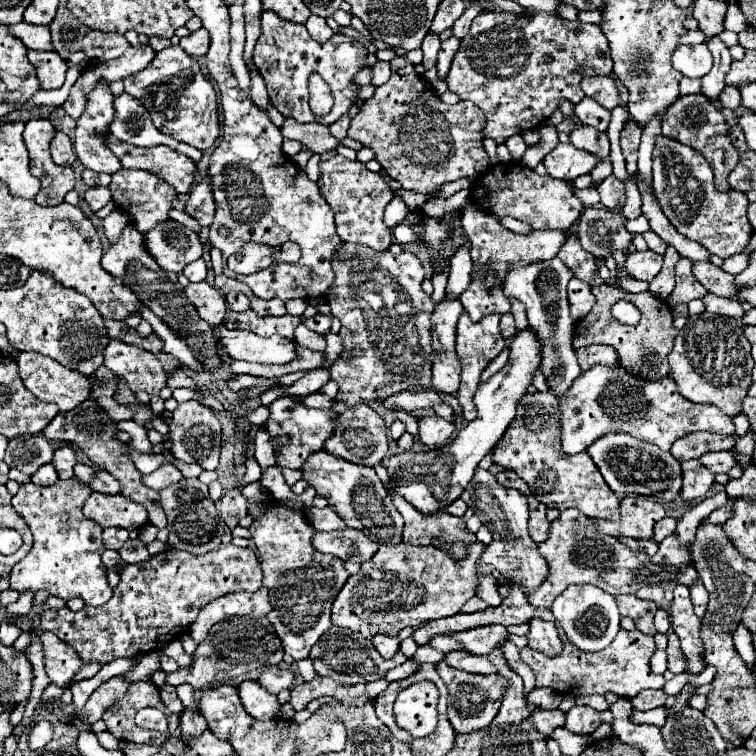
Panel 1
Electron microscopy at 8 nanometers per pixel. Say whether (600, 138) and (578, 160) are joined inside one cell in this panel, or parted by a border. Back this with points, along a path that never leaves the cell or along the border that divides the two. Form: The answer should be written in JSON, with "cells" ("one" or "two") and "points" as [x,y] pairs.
{"cells":"two","points":[[570,143],[571,145],[574,145],[577,149],[581,149],[581,151],[587,151],[587,153],[594,155],[594,158],[599,158],[600,160]]}

